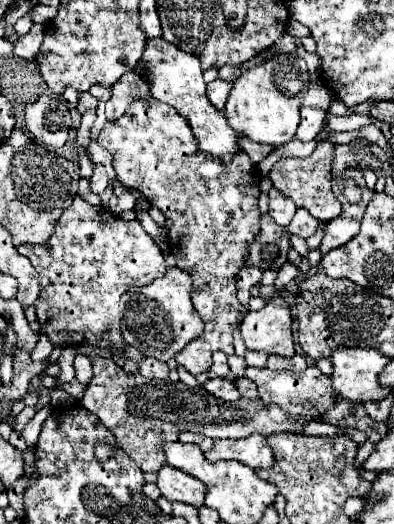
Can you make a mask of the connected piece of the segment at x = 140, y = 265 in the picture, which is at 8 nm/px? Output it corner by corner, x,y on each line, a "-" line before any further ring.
76,195
74,203
62,213
50,241
42,245
26,243
20,245
18,251
32,261
34,269
40,275
40,297
34,307
40,325
44,325
52,335
50,341
54,345
96,345
96,347
114,345
118,349
114,361
118,365
124,365
122,361
124,337
120,331
120,309
118,309
120,293
126,293
134,285
148,285
166,271
160,247
154,243
150,235
146,235
140,221
138,219
124,221
120,217
114,217
108,209
100,205
90,205
80,195

